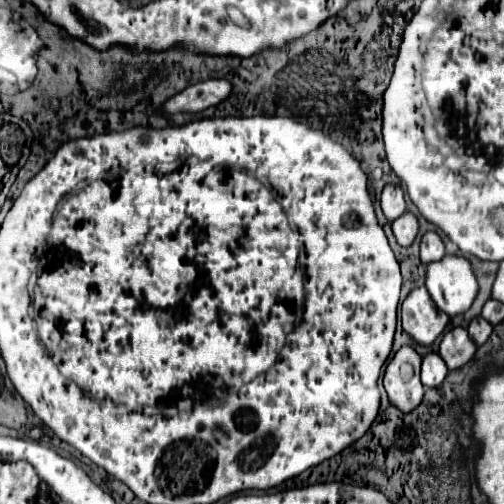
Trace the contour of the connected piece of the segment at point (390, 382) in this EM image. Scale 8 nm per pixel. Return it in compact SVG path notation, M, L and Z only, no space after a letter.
M402 345L384 373L384 389L390 401L404 413L420 405L424 395L424 385L420 381L422 357L414 347Z

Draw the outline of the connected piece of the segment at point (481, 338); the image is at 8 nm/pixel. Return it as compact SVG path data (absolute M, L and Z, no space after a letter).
M474 317L468 325L468 333L470 333L474 343L482 345L488 339L488 335L492 333L492 325L486 323L486 319L482 319L482 317Z

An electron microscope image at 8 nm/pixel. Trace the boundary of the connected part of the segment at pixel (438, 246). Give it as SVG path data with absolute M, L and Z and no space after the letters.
M426 231L422 235L420 241L420 259L422 263L430 263L430 261L438 261L444 257L444 243L440 239L440 235L436 231Z

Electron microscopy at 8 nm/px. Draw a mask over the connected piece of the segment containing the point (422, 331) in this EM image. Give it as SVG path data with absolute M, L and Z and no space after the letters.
M416 287L408 293L400 309L404 331L418 343L430 345L448 325L450 317L434 307L426 287Z

